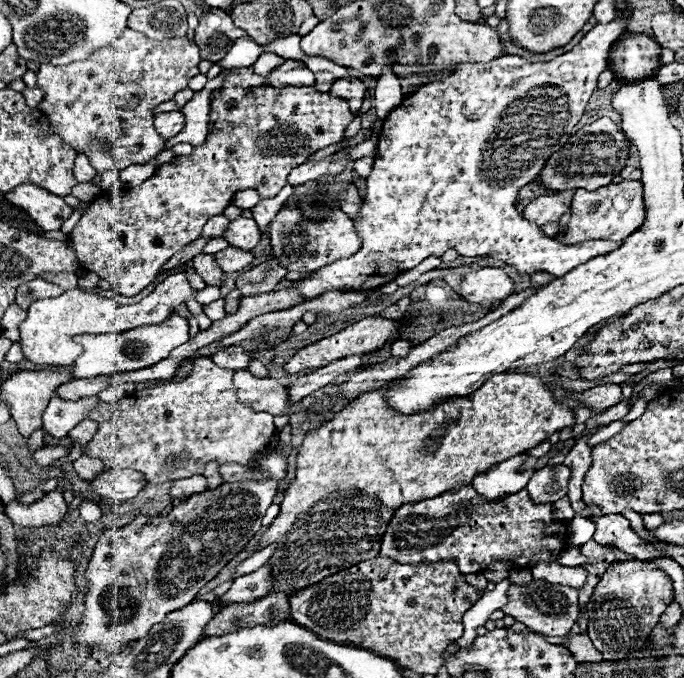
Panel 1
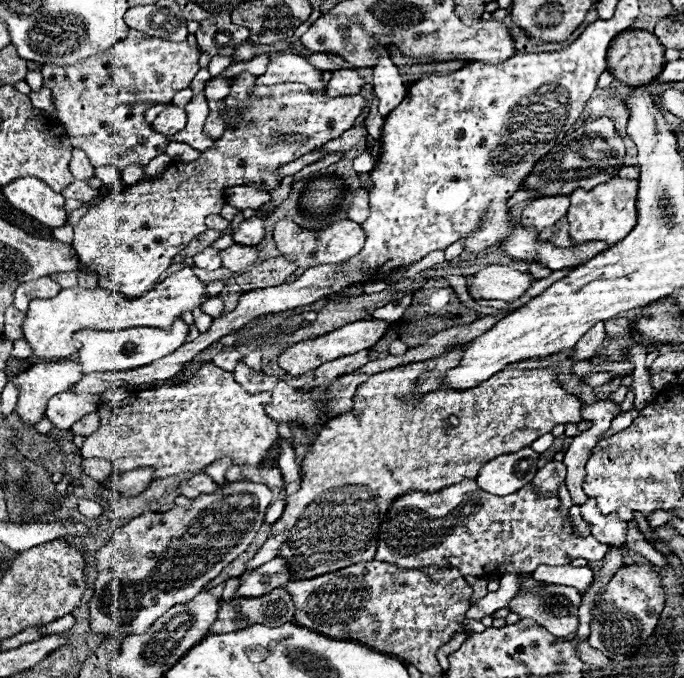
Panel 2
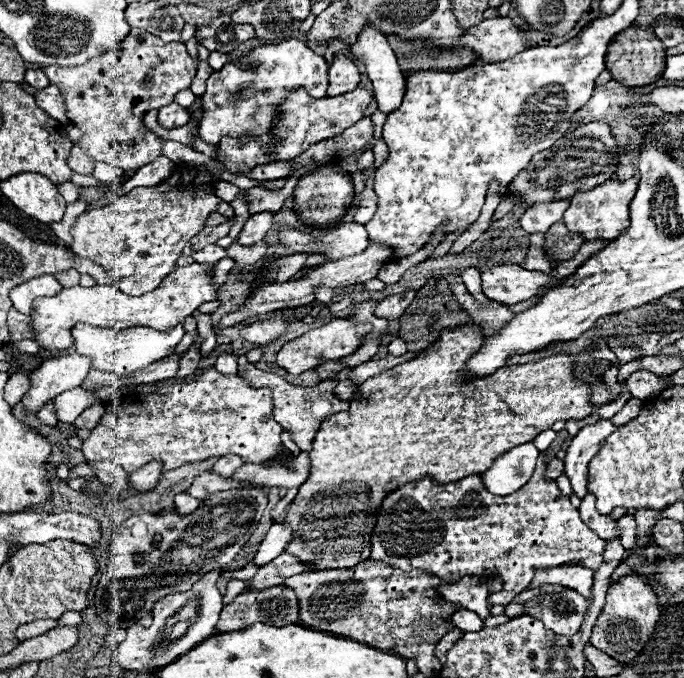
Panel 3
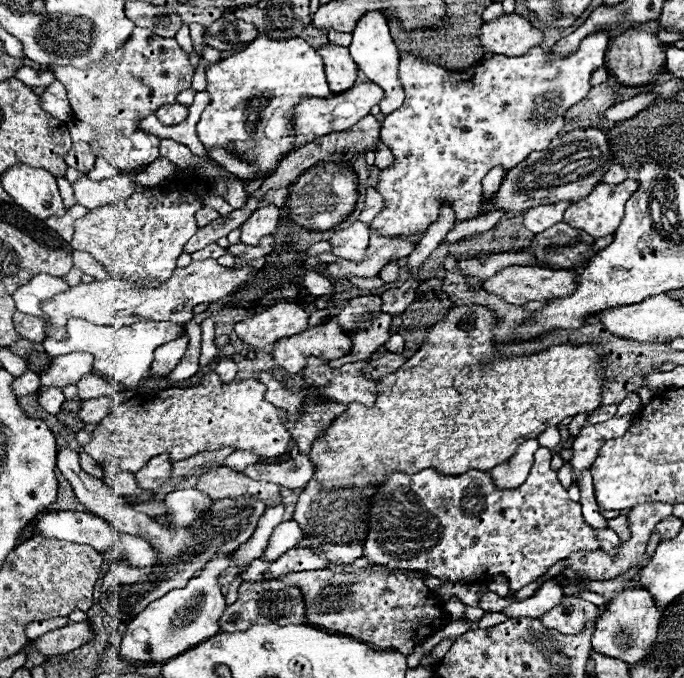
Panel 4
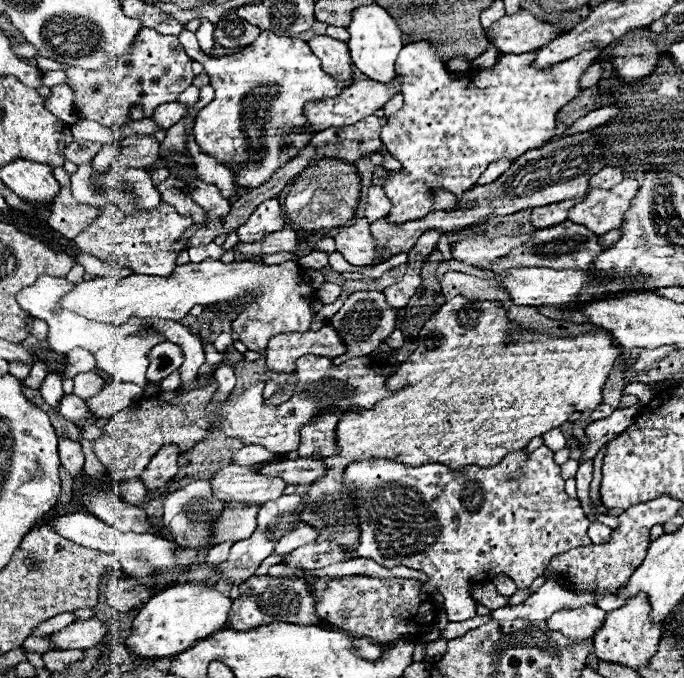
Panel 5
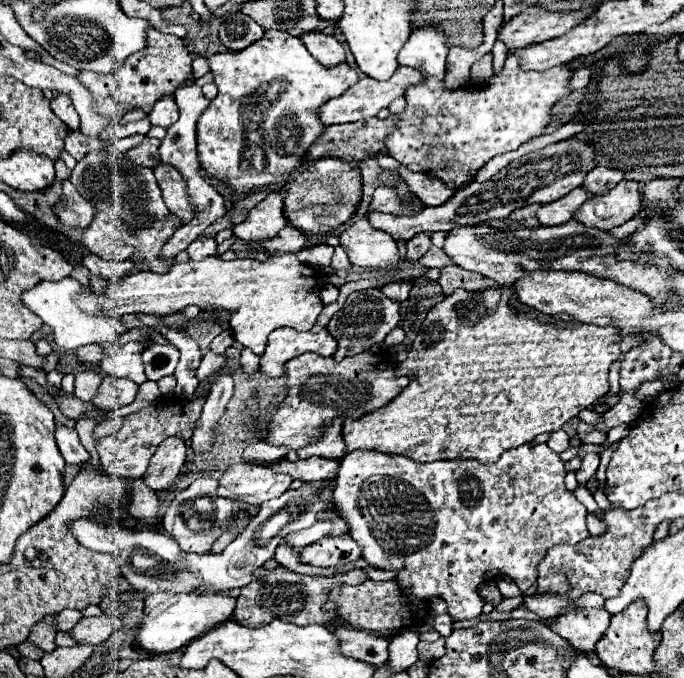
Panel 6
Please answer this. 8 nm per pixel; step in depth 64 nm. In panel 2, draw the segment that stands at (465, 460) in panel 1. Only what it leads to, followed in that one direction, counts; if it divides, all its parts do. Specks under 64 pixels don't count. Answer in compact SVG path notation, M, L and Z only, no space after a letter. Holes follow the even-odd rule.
M464 344L434 360L370 376L368 382L356 390L354 408L330 418L318 430L314 440L308 444L308 452L300 464L300 490L286 498L282 516L270 528L270 536L284 534L278 556L288 560L292 570L290 580L322 576L340 568L348 568L350 564L372 560L376 556L376 540L380 532L378 526L382 524L384 514L396 496L406 496L414 490L432 494L440 488L448 488L448 484L476 478L480 468L490 460L530 446L540 436L552 432L552 428L558 424L578 424L582 420L580 400L560 388L560 384L554 380L556 372L552 368L502 370L470 390L452 392L442 388L440 392L426 394L420 400L412 398L412 388L416 388L416 382L422 374L446 374L460 362L462 354Z

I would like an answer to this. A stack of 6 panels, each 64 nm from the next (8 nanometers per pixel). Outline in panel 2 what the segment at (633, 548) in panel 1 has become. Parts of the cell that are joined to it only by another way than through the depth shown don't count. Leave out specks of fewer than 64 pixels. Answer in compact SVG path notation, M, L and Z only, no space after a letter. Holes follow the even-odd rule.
M588 498L586 504L580 506L582 518L586 522L590 522L592 526L592 536L596 536L596 540L600 540L602 544L608 546L626 546L626 534L628 534L628 522L622 520L618 514L608 514L604 516L598 506L596 500Z

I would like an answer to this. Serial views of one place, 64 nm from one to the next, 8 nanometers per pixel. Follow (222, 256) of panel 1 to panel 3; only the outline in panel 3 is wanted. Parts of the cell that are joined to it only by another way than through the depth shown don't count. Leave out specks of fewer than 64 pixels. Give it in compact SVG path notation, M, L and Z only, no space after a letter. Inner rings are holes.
M258 242L254 246L240 246L240 244L232 244L226 248L226 256L234 260L234 268L246 268L254 262L258 262L264 254L266 254L266 244Z

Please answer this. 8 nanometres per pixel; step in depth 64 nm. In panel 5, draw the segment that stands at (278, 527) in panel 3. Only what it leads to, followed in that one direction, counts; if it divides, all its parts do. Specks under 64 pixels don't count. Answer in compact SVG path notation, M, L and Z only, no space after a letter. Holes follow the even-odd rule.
M294 524L292 530L288 530L284 536L280 536L276 540L276 546L274 546L274 556L284 556L292 550L296 550L298 546L302 544L310 544L316 540L316 532L312 526L306 526L306 524Z

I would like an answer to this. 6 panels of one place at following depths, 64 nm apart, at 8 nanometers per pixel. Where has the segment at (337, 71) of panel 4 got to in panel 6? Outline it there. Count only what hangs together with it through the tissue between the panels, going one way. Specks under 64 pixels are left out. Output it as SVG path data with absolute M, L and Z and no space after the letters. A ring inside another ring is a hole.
M308 32L308 34L300 36L300 40L308 48L308 52L312 52L312 56L316 56L316 60L320 60L326 68L332 68L332 64L346 62L344 44L338 42L334 36Z

